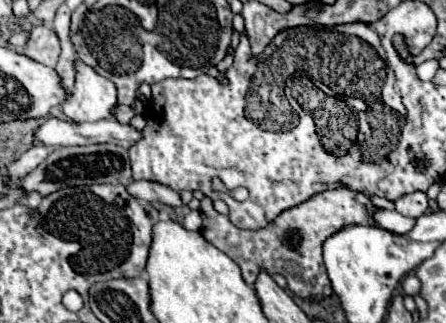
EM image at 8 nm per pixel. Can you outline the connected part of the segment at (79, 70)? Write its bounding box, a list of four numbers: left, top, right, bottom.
[64,59,116,123]

